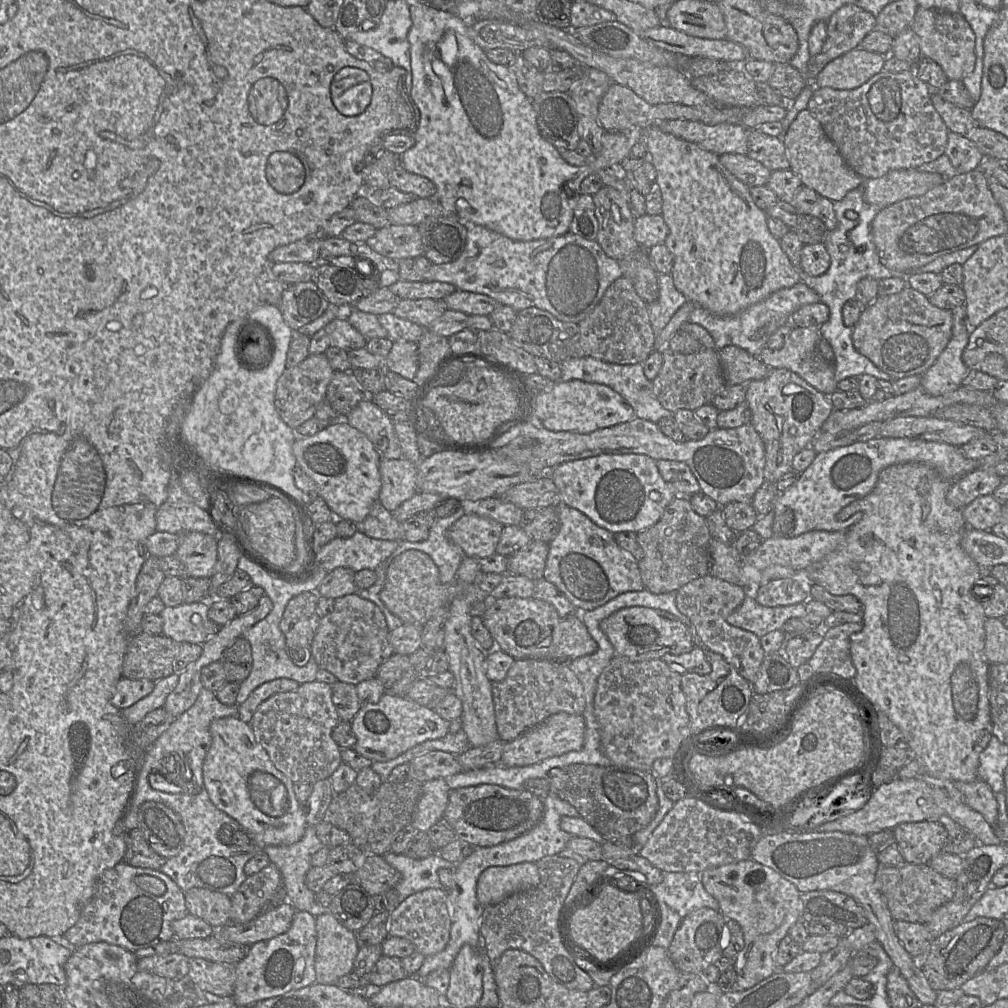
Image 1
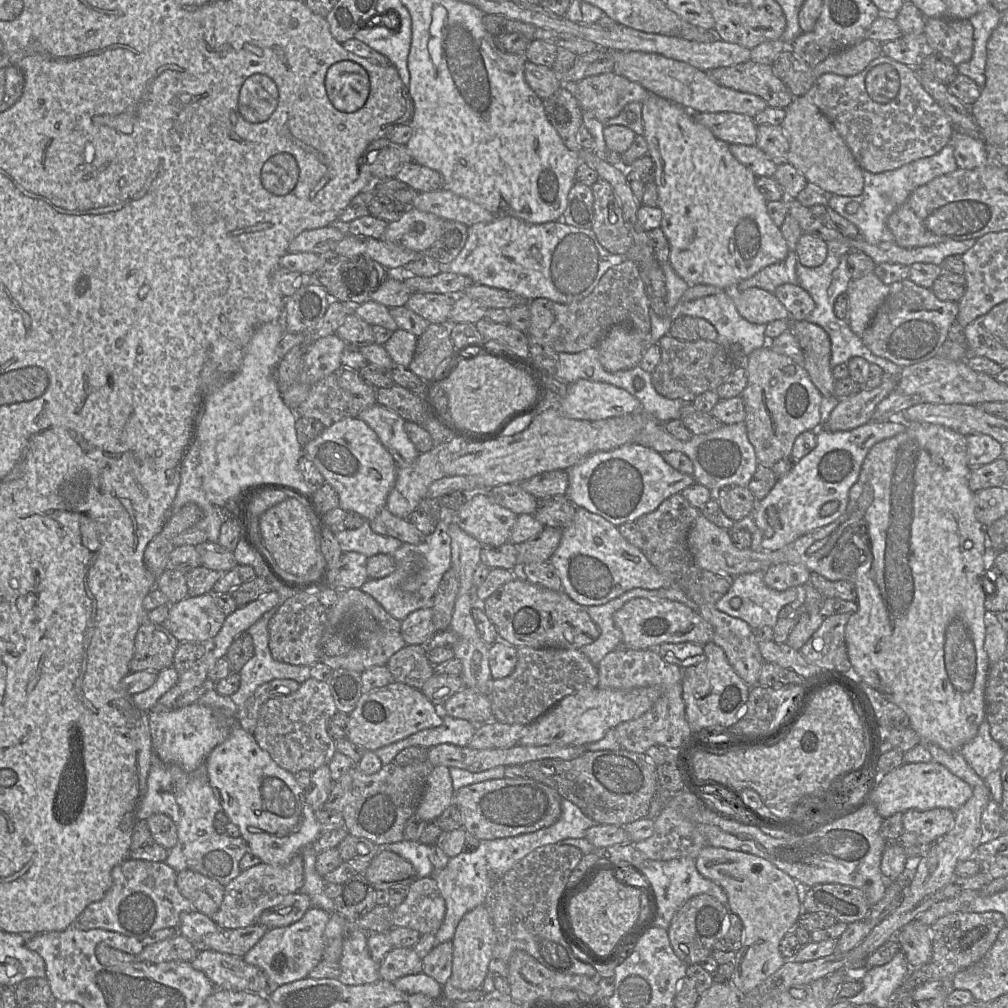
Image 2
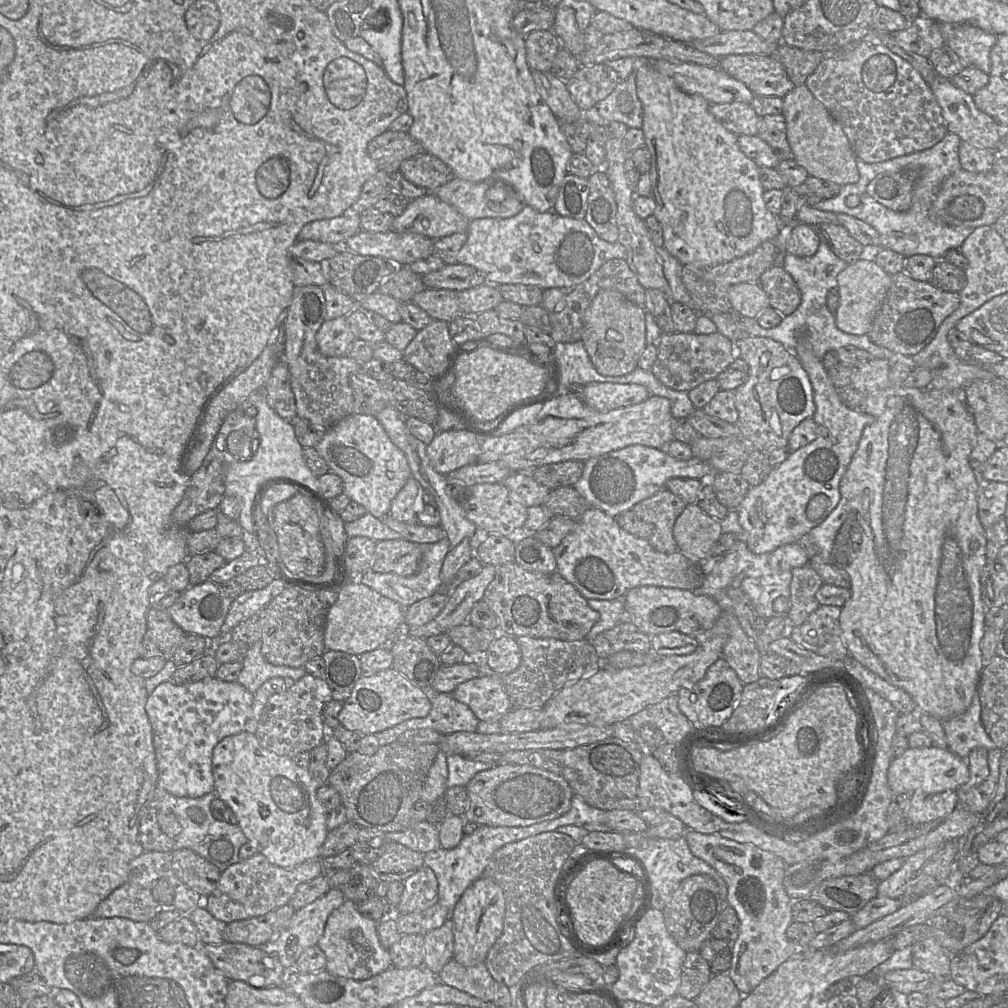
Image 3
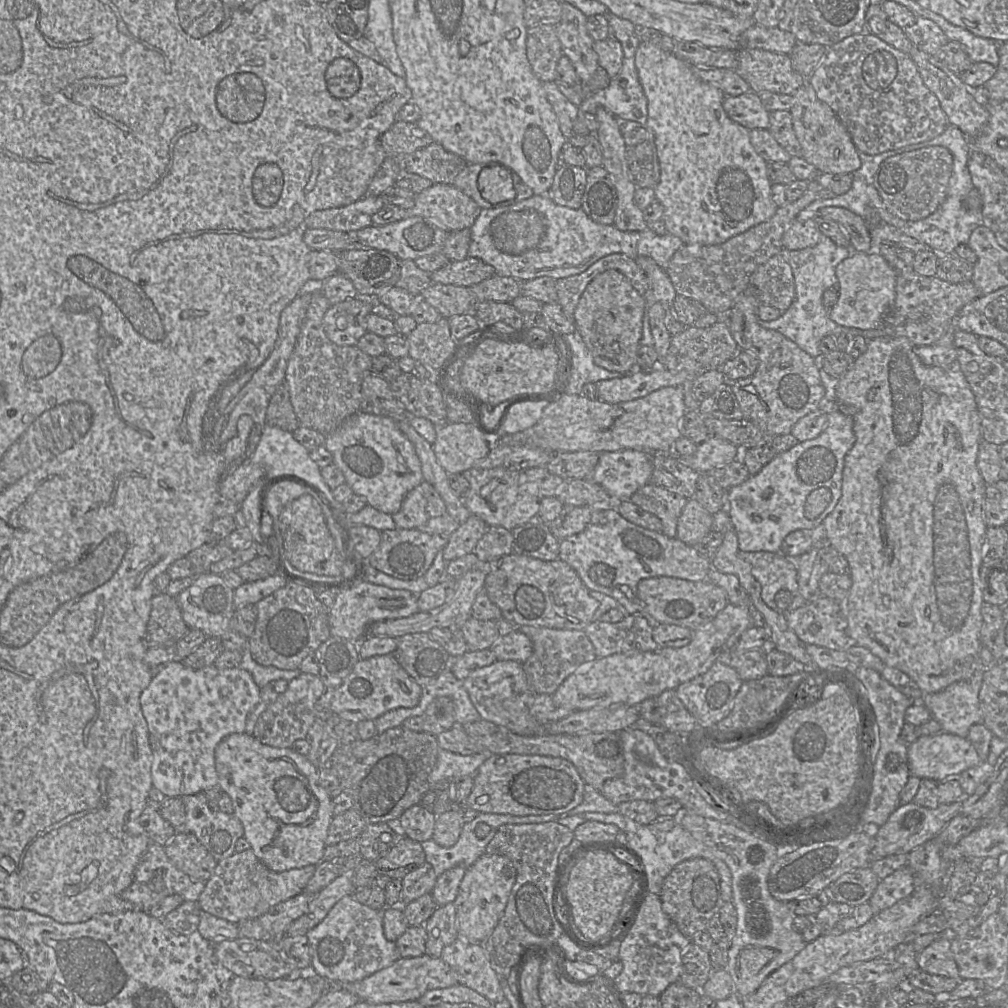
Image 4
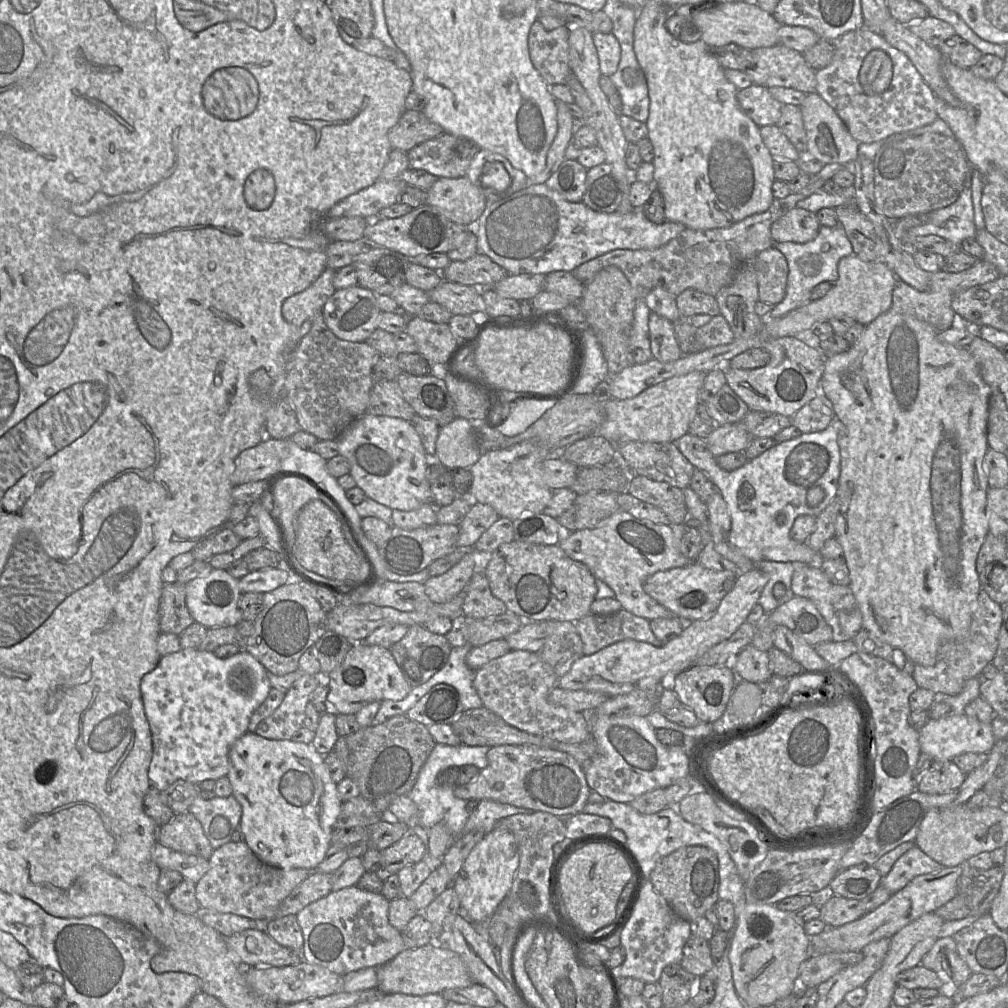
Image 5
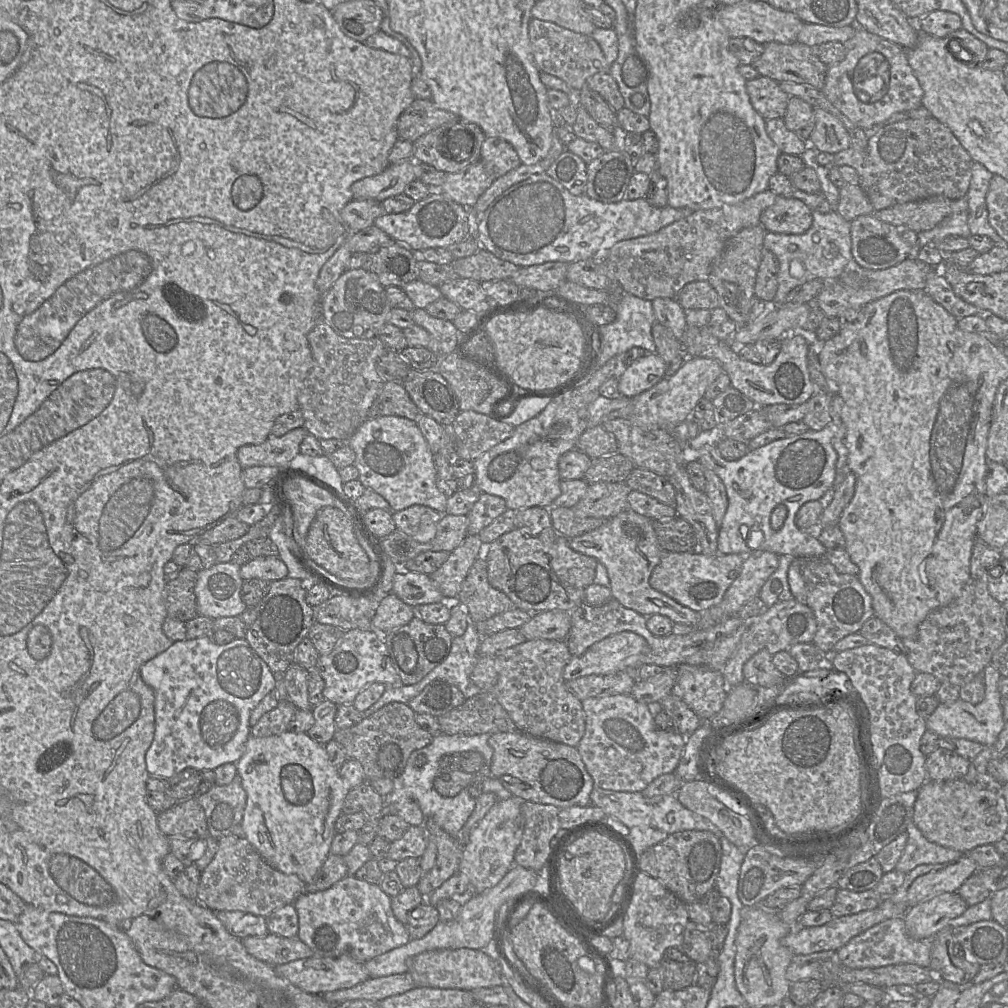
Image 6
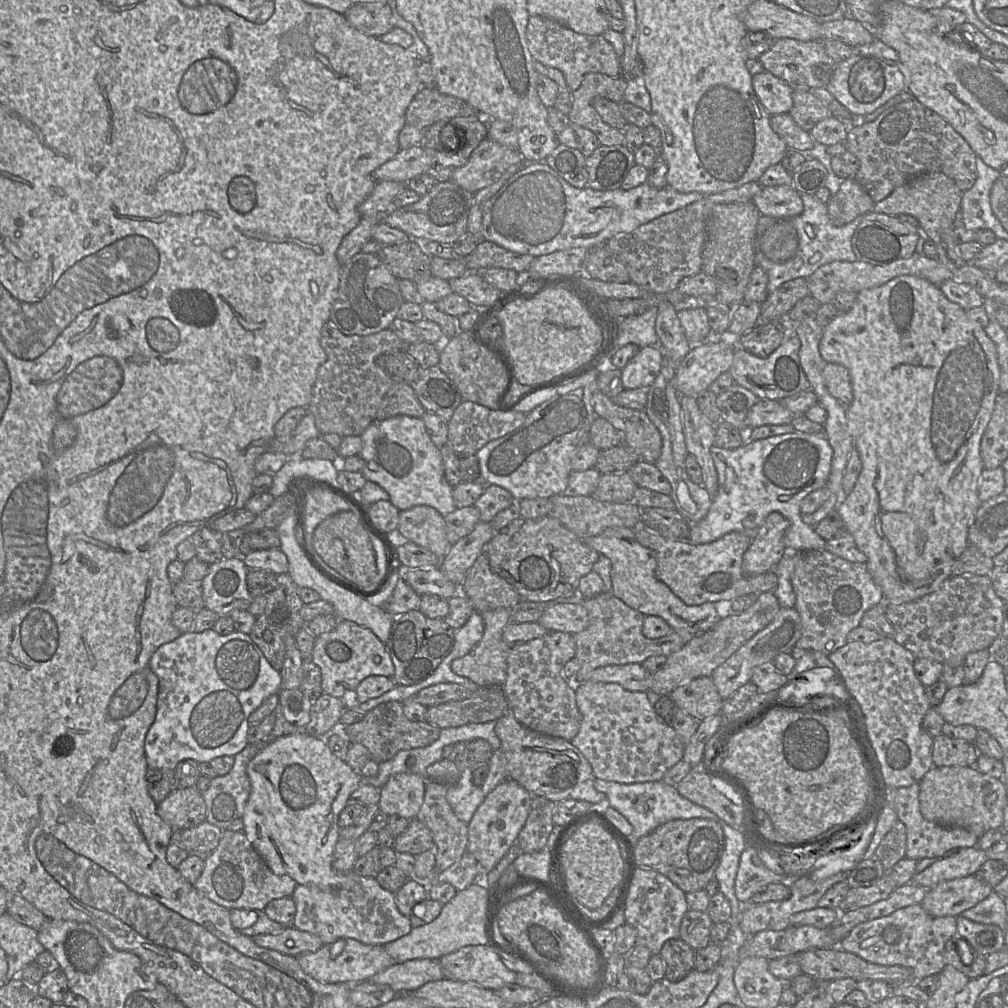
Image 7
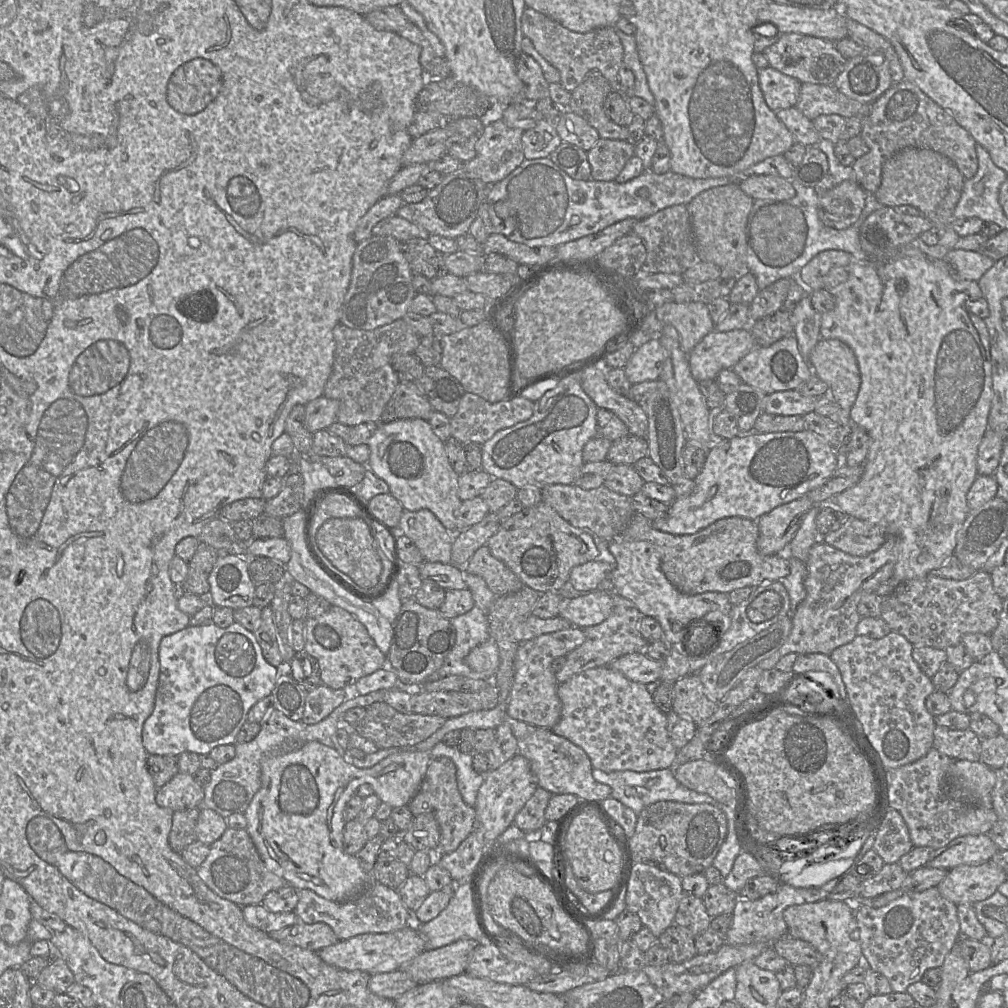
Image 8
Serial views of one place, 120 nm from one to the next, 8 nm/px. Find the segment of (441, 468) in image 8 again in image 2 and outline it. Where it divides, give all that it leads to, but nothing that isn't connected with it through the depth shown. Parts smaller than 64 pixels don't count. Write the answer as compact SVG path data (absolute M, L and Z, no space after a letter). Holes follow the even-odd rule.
M346 417L325 427L324 431L303 447L303 455L311 460L339 496L339 507L373 520L386 508L393 489L398 465L381 443L375 431L358 417Z

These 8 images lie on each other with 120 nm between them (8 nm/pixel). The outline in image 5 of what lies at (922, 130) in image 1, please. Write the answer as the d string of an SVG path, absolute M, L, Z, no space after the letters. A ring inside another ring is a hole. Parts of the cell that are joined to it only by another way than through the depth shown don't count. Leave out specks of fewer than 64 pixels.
M862 27L835 41L835 54L829 65L816 71L816 92L838 114L852 137L859 143L873 143L894 134L910 132L933 123L937 118L937 97L911 60L891 46L881 35Z

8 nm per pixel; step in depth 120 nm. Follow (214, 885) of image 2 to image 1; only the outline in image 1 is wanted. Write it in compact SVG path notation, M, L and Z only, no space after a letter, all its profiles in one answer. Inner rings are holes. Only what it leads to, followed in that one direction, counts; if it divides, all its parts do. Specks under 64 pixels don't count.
M191 888L184 892L188 913L201 918L215 930L231 922L231 898L206 888Z

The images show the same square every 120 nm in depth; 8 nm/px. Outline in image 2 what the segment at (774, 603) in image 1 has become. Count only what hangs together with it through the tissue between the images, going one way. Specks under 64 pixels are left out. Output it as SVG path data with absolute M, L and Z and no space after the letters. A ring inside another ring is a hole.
M782 563L771 566L763 575L764 583L777 591L809 583L810 571L802 564Z

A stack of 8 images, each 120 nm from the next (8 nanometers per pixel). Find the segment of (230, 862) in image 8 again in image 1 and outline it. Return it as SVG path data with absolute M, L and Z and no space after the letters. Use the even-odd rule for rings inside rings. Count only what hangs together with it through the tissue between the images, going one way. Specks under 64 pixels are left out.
M272 862L258 873L248 876L230 897L231 924L243 924L256 918L280 889L282 876Z

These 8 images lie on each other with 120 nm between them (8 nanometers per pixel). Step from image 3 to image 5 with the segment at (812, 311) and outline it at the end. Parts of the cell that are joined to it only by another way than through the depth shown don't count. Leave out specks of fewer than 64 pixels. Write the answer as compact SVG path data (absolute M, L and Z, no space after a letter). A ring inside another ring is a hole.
M837 224L834 227L820 226L818 235L806 243L776 242L774 248L779 250L788 263L788 279L784 299L773 306L766 318L778 318L790 311L811 302L813 288L821 282L836 282L838 279L839 261L853 253L853 247L846 236L843 227Z

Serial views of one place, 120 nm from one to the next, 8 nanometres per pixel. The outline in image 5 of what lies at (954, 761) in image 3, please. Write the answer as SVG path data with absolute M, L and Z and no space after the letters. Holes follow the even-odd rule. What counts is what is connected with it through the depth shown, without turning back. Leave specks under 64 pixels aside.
M966 714L946 715L939 719L929 721L919 731L920 753L925 753L933 760L953 760L963 753L985 753L992 749L995 738L991 724L983 723Z

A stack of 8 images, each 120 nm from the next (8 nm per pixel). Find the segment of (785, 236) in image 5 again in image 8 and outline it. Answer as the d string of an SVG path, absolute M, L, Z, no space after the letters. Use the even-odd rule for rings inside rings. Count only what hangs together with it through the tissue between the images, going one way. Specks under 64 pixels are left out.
M752 175L738 183L740 189L754 200L785 201L796 195L791 182L776 175Z

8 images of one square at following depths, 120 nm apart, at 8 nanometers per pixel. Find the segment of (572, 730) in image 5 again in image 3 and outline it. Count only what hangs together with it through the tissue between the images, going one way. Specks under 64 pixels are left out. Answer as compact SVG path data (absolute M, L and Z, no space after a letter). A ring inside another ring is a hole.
M496 674L480 675L461 683L452 694L466 704L479 721L499 718L512 709L501 676Z

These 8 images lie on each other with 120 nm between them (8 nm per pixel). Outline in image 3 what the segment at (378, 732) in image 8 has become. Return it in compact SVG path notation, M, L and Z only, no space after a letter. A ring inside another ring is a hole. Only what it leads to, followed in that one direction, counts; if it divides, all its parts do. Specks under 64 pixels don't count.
M397 740L380 746L373 755L359 751L348 753L344 761L330 771L328 783L337 790L349 822L359 828L385 833L404 831L410 829L410 810L421 800L428 773L439 751L437 744L404 744Z

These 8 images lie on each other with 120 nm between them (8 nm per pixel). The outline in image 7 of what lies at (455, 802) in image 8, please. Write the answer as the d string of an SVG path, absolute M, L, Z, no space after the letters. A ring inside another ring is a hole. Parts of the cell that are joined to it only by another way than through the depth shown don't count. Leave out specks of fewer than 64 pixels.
M426 781L423 804L416 819L424 823L432 832L435 852L435 872L439 873L461 859L468 846L468 824L453 812L446 799L448 785Z

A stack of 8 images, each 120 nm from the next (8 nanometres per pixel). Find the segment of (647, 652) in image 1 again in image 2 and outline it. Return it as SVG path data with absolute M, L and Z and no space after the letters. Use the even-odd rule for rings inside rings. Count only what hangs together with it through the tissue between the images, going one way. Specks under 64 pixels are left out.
M633 598L614 613L613 621L622 633L622 644L626 649L656 649L664 643L682 642L704 646L713 639L711 626L697 611L685 604L667 599L652 601Z

